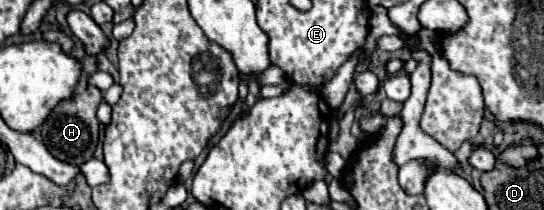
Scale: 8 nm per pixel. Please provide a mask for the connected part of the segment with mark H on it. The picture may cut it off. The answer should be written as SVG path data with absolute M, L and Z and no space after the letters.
M89 86L83 94L75 94L75 98L65 100L53 108L53 112L49 114L49 118L45 120L45 124L41 128L41 136L43 136L43 144L55 158L59 158L61 162L67 162L71 166L81 166L83 162L93 158L93 152L99 142L99 134L101 134L99 120L95 114L101 100L103 100L103 96L99 92L99 88Z

